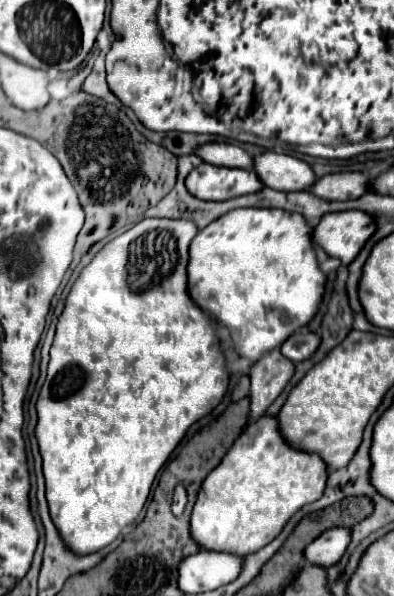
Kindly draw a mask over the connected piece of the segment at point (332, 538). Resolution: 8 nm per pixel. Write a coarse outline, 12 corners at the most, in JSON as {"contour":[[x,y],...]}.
{"contour":[[331,528],[309,544],[309,564],[341,560],[351,528]]}

